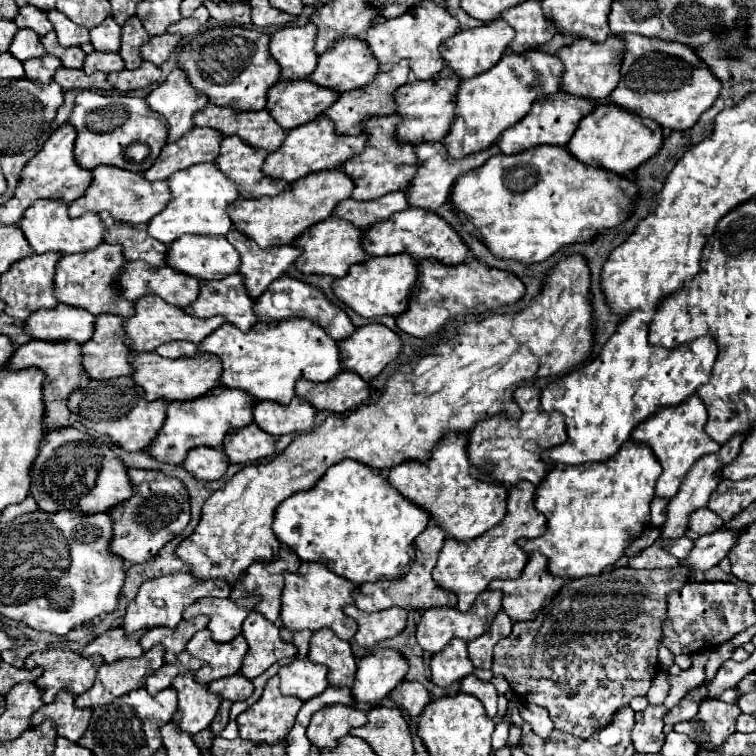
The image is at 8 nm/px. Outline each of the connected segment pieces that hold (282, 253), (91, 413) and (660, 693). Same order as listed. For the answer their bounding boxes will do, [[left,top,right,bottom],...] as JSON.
[[226,228,300,298],[68,376,166,452],[646,672,670,705]]

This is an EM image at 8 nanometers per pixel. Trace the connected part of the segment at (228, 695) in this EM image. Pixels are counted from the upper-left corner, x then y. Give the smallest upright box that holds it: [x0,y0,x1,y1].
[208,674,254,702]

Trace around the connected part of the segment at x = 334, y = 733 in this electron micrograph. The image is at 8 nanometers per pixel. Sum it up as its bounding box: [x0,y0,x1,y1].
[306,704,366,750]

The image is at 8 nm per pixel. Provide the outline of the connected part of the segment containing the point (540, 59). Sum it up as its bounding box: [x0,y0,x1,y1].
[442,50,564,158]

